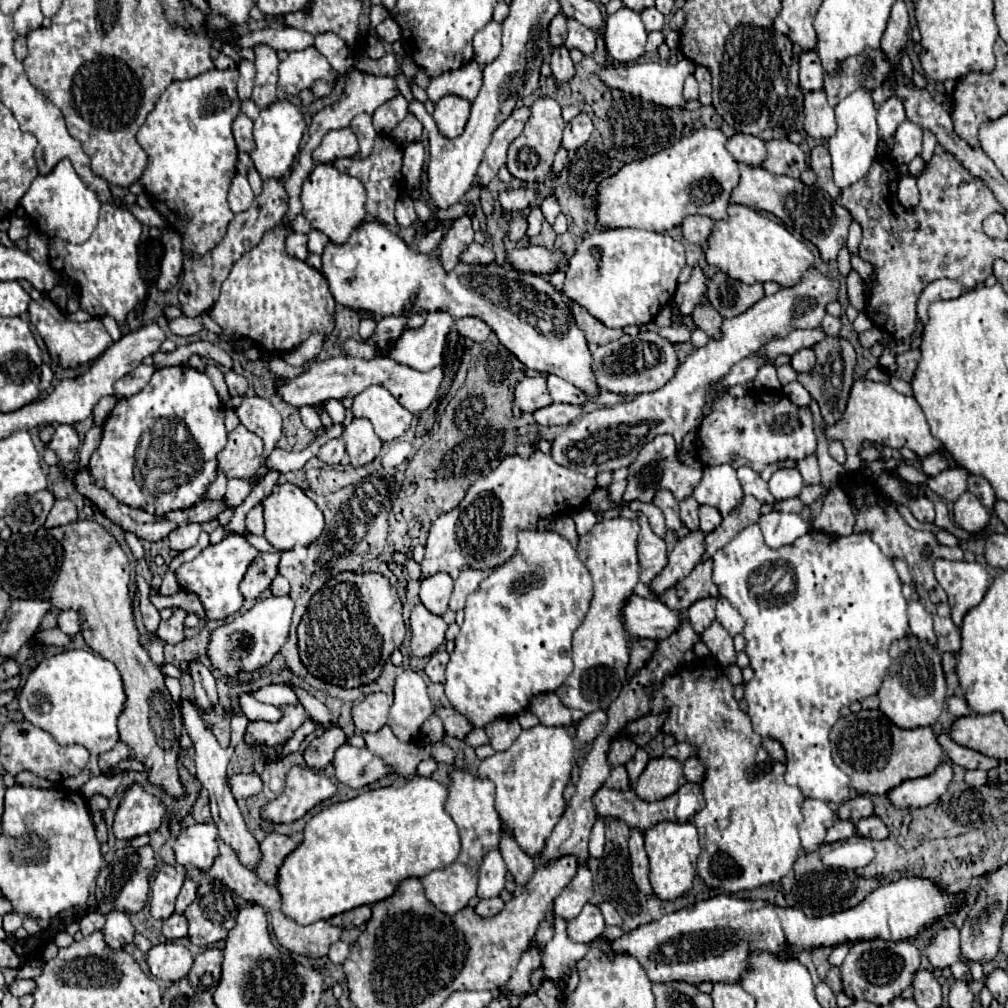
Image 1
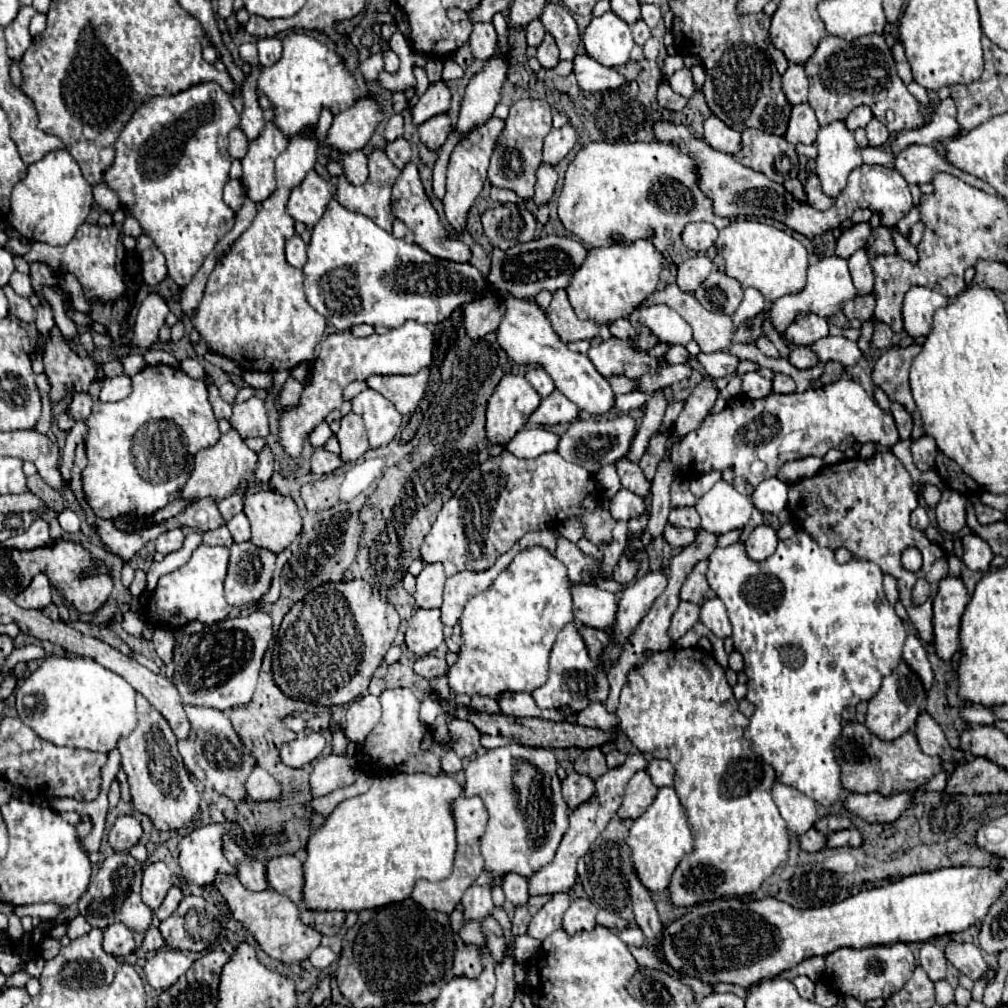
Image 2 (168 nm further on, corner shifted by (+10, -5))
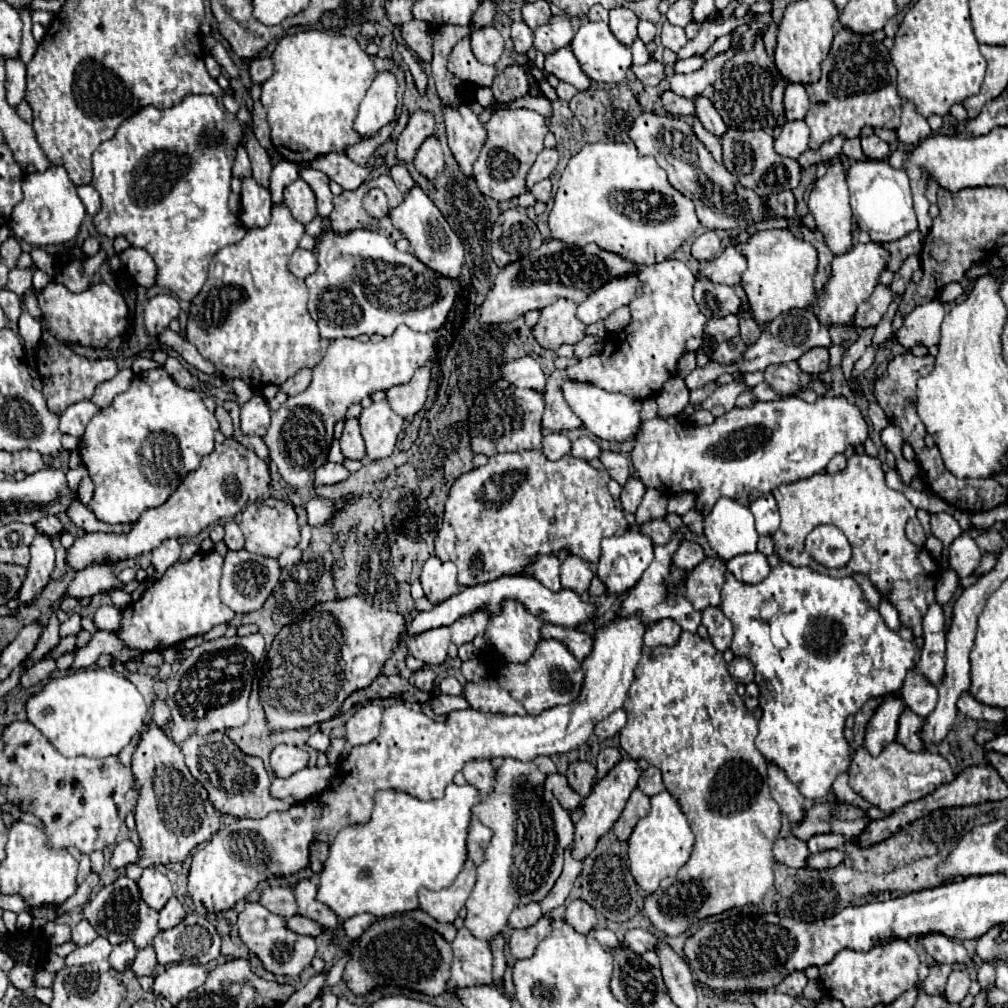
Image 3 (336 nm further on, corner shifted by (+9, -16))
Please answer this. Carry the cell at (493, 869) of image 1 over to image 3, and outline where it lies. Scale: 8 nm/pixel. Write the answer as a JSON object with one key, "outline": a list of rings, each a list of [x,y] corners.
{"outline":[[[460,928],[452,942],[454,964],[448,992],[456,998],[460,988],[492,986],[492,950],[488,940],[476,938],[468,928]]]}

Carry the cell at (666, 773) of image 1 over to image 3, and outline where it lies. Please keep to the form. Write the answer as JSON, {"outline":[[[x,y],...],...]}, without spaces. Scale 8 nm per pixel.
{"outline":[[[634,790],[632,796],[626,802],[626,808],[622,812],[622,816],[618,818],[618,822],[614,824],[614,834],[620,840],[628,840],[630,832],[634,830],[636,822],[642,820],[644,816],[648,816],[650,812],[650,796],[646,796],[642,790]]]}

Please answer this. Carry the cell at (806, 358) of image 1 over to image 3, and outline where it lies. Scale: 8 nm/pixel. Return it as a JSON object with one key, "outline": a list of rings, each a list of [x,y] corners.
{"outline":[[[812,348],[812,352],[806,352],[800,360],[798,366],[802,372],[818,376],[828,370],[828,350],[826,348]]]}

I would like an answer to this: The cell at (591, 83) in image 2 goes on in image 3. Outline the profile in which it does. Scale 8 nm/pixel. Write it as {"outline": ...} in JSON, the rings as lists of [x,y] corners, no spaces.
{"outline":[[[562,48],[560,52],[548,54],[546,72],[554,74],[562,82],[572,84],[576,90],[590,90],[594,86],[594,80],[582,70],[570,48]]]}

